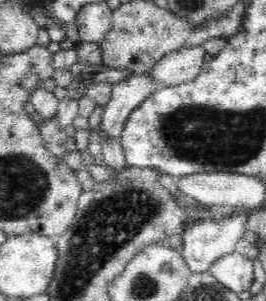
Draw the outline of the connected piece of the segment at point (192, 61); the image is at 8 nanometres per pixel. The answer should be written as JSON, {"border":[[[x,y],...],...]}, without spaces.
{"border":[[[202,45],[180,48],[157,62],[149,75],[161,89],[195,80],[206,64],[205,54]]]}

